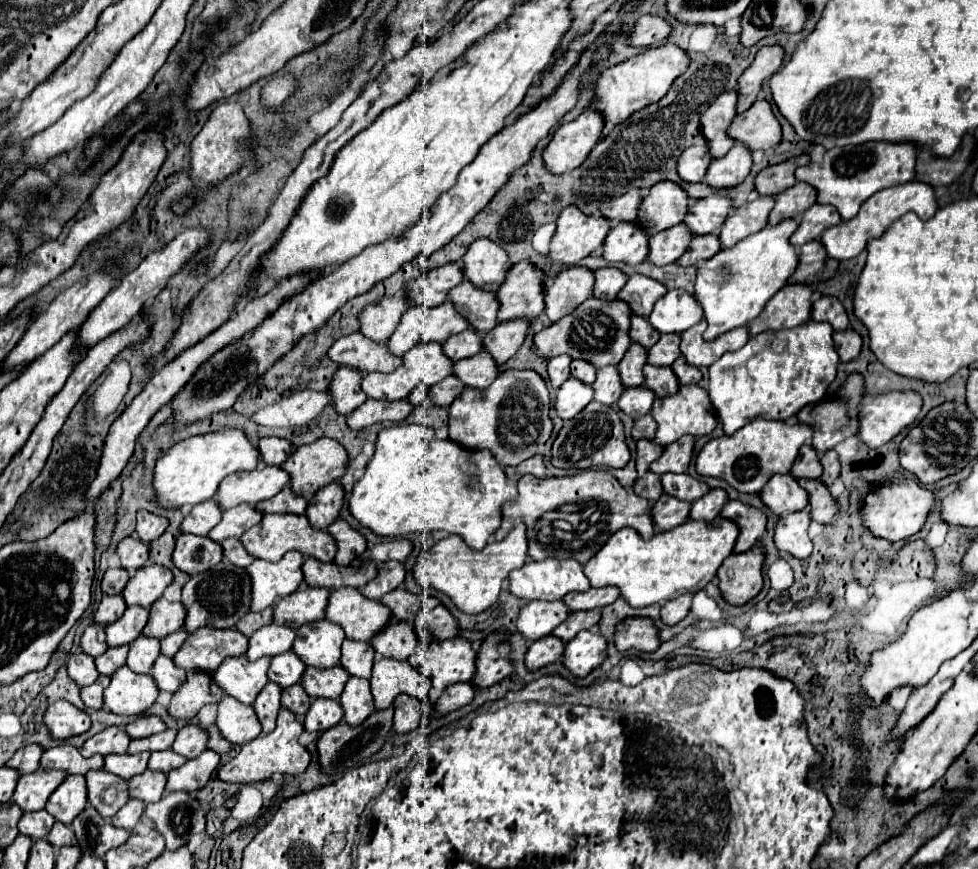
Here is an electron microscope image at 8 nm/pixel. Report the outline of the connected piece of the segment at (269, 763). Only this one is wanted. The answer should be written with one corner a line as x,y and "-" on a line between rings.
282,708
278,714
276,730
270,734
260,734
256,740
246,742
242,746
242,750
238,752
238,756
234,756
228,764
224,764
218,770
218,778
226,780
226,782
256,782
256,780
270,778
274,772
280,772
280,774
304,772
312,760
312,754
308,752
308,748
304,748
298,742
298,736
302,732
304,732
304,726
302,726
302,722
298,722
294,712
284,712
284,708

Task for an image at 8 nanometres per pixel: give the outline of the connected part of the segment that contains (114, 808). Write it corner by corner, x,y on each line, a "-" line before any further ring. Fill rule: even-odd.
94,770
94,772
88,772
86,774
86,784
88,784
88,800
90,804
104,816
114,816
126,802
128,802
128,796
126,796
126,784
128,780
118,780
118,776
110,776
110,772
106,770
-
116,784
118,788
118,796
114,798
114,802
106,802
104,800
104,790
108,786

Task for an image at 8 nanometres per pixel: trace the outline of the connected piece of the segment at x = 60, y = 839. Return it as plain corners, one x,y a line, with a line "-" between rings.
56,822
50,830
50,834
46,836
46,840
52,844
52,846
68,846
68,844
76,844
74,840
74,832
70,826
62,824
62,822

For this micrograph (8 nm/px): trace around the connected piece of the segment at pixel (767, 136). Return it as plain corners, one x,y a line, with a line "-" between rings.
758,98
746,112
738,114
728,128
728,134
750,150
774,150
782,142
780,122
766,98

